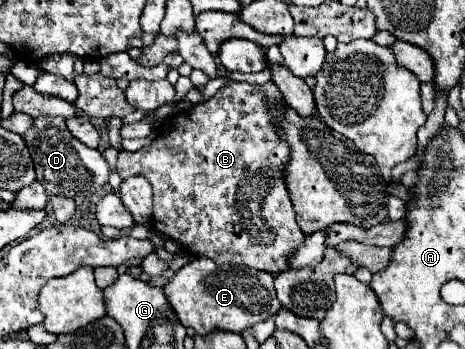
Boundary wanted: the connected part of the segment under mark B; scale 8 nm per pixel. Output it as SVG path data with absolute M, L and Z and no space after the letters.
M230 81L226 87L222 87L214 97L210 97L208 101L200 103L200 105L192 105L186 111L174 113L170 115L162 127L158 137L148 145L142 147L140 151L120 151L118 155L118 163L116 163L116 171L122 179L128 177L136 177L136 175L144 175L154 191L154 213L152 213L152 227L156 231L160 231L162 235L166 235L168 239L174 239L178 245L182 245L182 249L186 249L188 253L196 255L196 257L208 257L216 263L230 263L230 265L246 265L246 267L254 267L260 271L268 271L268 273L280 273L286 271L286 255L292 253L294 249L298 249L304 243L304 233L300 231L296 219L294 219L294 207L290 201L290 195L286 191L286 183L284 183L284 165L288 161L288 151L290 147L280 139L280 135L276 133L276 127L272 123L272 115L270 109L264 105L264 99L282 99L280 91L276 89L276 85L266 83L266 85L250 85L250 83L234 83Z

